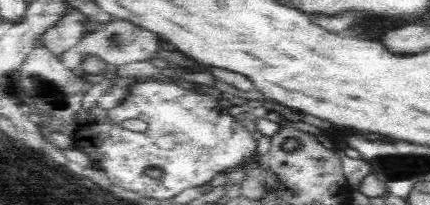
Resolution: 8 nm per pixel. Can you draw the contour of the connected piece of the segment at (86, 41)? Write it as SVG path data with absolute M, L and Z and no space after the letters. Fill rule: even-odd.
M109 18L107 21L105 20L105 25L101 29L85 33L77 43L74 43L69 49L64 49L59 56L67 70L81 68L81 63L85 63L85 59L89 59L89 57L96 57L104 61L111 70L117 66L151 61L159 53L164 53L167 47L169 44L167 41L163 41L161 34L139 27L127 19Z

